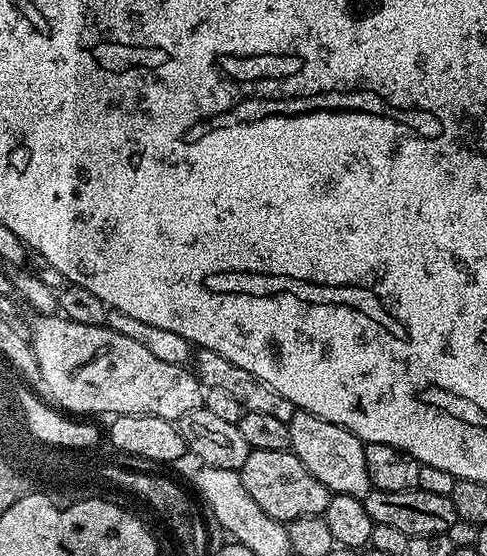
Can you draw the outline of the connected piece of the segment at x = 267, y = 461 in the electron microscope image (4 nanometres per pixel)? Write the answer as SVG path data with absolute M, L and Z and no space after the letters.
M290 449L280 452L268 452L267 450L251 450L248 460L244 460L241 468L241 476L244 480L244 488L248 488L248 496L268 512L278 522L289 524L292 520L304 516L325 515L328 508L328 500L331 493L328 487L320 484L304 464L294 455Z

